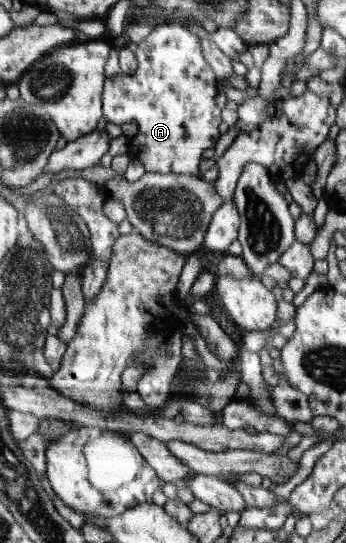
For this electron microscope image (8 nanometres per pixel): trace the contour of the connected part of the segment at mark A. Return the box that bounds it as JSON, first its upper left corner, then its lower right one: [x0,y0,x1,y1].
[104,23,220,177]

